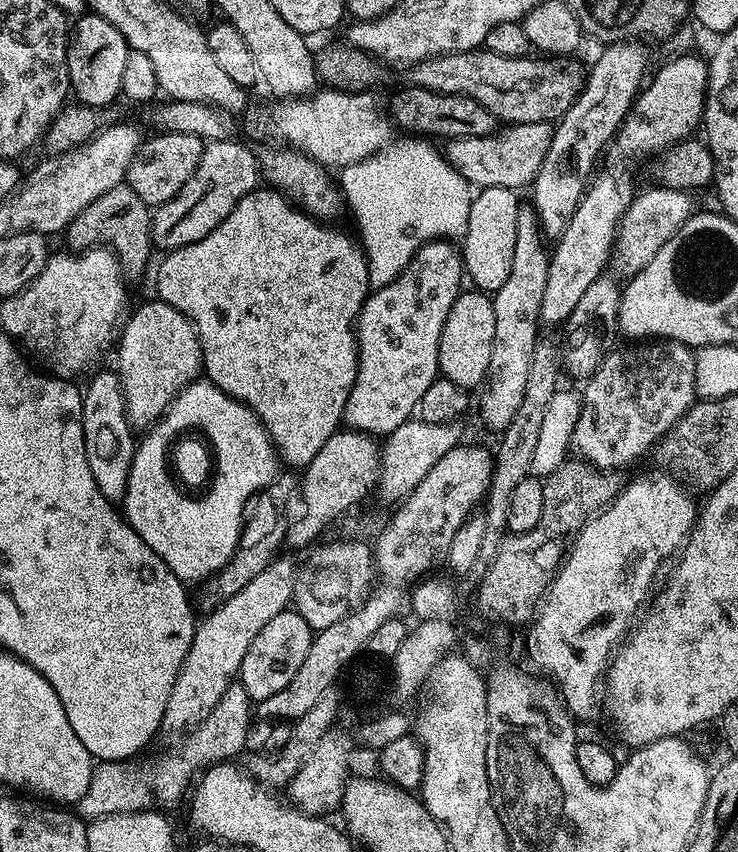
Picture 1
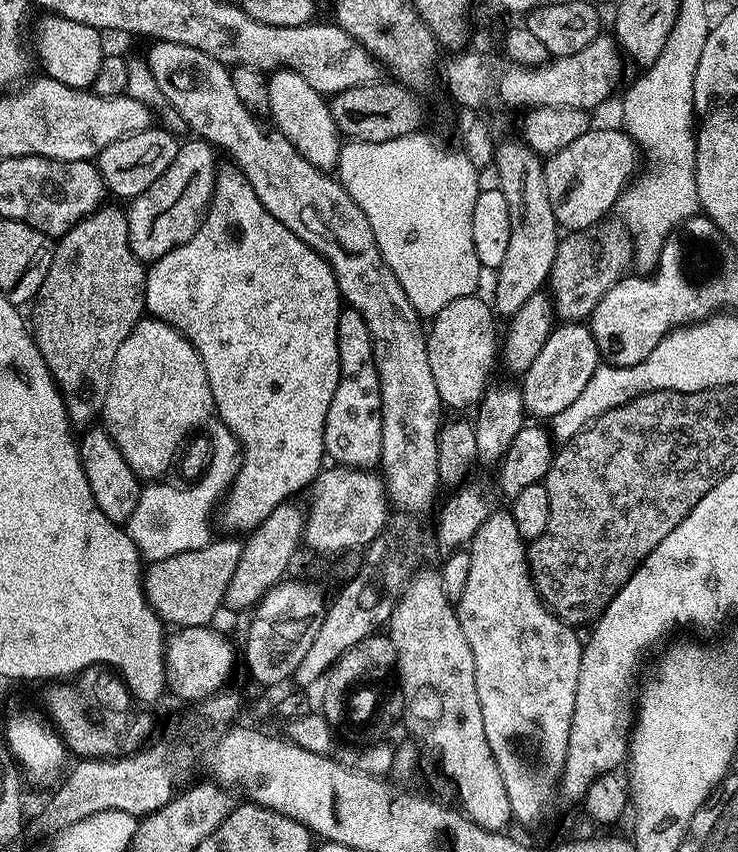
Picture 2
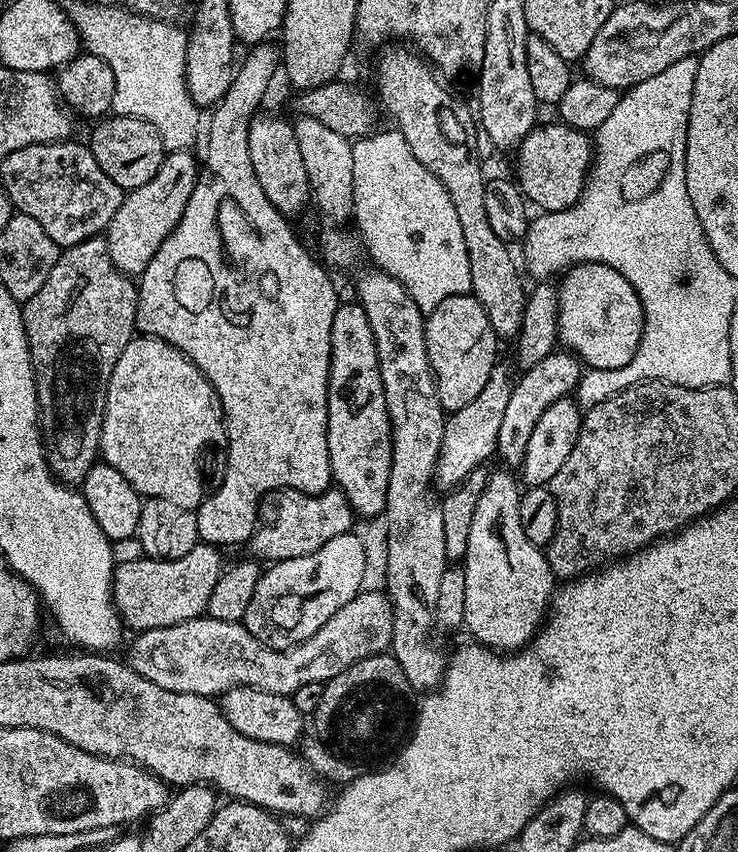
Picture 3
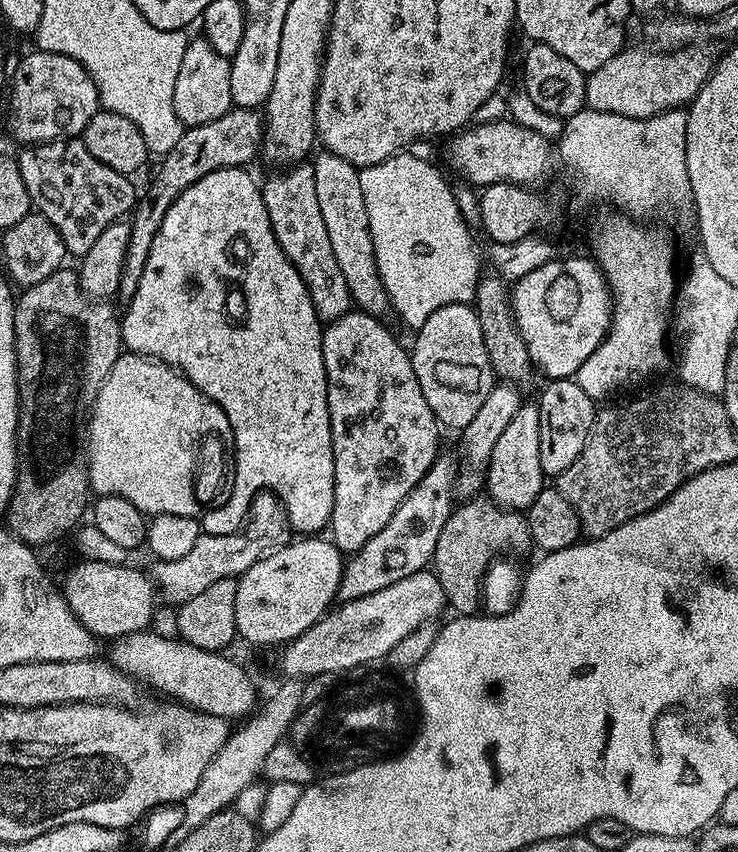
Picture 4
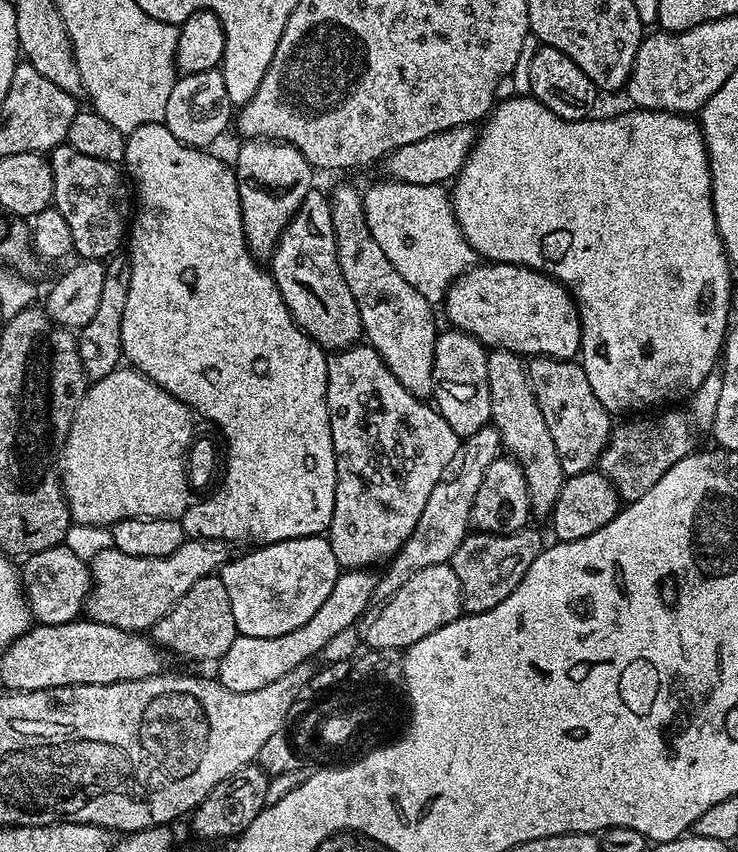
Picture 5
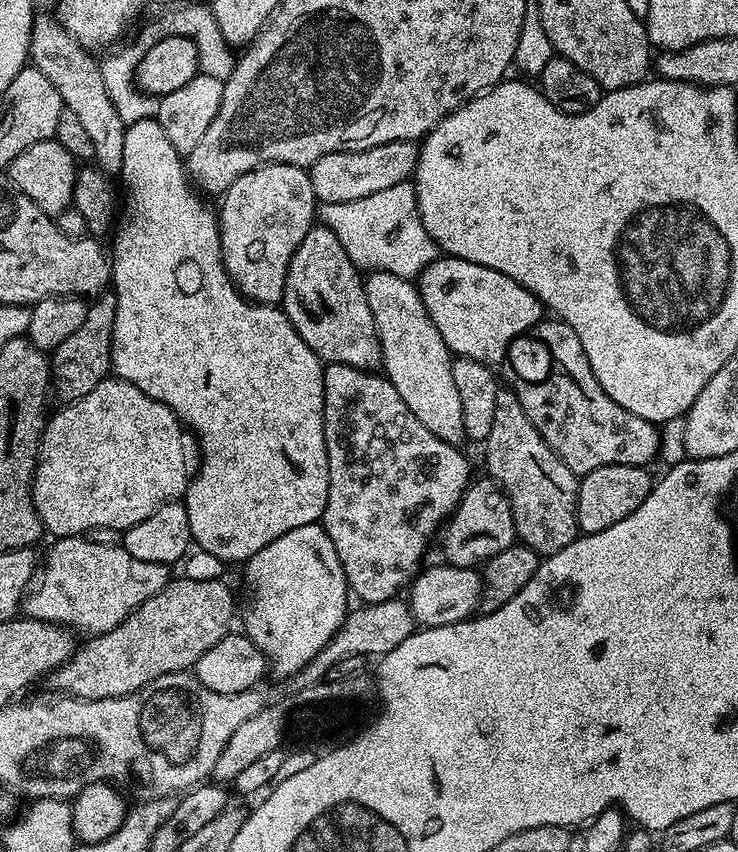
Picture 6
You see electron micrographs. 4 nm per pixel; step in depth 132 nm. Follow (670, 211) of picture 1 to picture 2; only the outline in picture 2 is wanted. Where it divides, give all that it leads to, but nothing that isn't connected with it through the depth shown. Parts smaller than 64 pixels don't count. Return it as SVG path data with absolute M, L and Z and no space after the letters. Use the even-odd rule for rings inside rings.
M605 218L593 228L567 233L556 245L550 277L551 287L556 287L551 293L555 315L564 322L587 321L606 290L623 280L633 264L632 233L619 218Z

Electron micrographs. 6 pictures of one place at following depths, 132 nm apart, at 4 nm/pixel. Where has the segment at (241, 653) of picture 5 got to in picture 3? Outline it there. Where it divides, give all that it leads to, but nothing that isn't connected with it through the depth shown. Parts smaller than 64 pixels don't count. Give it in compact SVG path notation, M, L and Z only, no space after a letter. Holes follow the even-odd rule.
M504 362L497 363L490 370L490 378L486 378L486 386L482 386L482 394L445 419L442 450L438 450L438 462L434 470L434 484L437 489L441 488L441 493L447 494L453 488L460 487L471 472L477 471L488 459L496 456L498 429L502 426L506 405L510 403L513 383L514 376L508 373Z

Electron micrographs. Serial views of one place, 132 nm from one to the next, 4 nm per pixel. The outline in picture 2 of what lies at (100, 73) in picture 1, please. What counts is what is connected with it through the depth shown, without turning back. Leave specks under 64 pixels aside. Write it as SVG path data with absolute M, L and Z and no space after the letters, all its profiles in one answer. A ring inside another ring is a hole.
M45 15L40 29L34 32L34 52L43 75L62 82L71 88L91 89L102 70L106 55L101 29L91 28L82 22L74 22L65 16Z

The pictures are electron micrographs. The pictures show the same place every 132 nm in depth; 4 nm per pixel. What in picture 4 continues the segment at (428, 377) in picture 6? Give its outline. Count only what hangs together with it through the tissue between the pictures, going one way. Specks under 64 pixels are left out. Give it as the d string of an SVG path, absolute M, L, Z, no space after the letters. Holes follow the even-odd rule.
M324 150L317 160L311 161L314 170L314 191L318 194L318 207L322 210L322 222L326 222L326 234L330 234L330 246L334 246L334 258L338 258L338 267L342 269L342 278L346 278L346 286L352 295L353 305L361 312L369 312L371 316L383 317L390 305L384 283L376 269L374 258L374 242L370 238L370 218L366 214L366 198L362 198L362 182L360 173L346 158Z

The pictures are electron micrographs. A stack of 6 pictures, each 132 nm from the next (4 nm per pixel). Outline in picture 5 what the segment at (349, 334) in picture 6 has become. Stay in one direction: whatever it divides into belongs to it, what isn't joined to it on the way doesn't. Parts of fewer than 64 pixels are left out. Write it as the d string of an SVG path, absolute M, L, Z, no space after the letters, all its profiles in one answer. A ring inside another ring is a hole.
M313 190L306 194L306 198L302 198L302 206L298 206L298 210L292 215L292 220L286 226L286 230L282 230L280 241L276 244L270 257L271 264L272 281L278 286L293 320L321 348L331 349L332 328L354 328L354 330L360 328L360 311L354 302L354 294L350 294L350 290L346 286L346 278L342 278L342 270L338 266L332 205L325 193L323 196L319 190Z

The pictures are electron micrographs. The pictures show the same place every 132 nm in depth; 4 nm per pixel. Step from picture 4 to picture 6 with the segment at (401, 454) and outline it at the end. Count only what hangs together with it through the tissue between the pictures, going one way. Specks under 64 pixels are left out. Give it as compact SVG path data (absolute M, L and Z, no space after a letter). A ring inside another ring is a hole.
M328 364L324 369L324 441L326 442L326 454L328 455L328 497L322 523L330 542L334 542L334 550L342 562L342 570L348 579L348 586L353 597L364 604L381 604L387 600L397 599L400 591L407 589L412 581L416 579L425 563L424 550L428 540L456 511L456 505L464 497L468 489L470 475L468 476L468 460L460 453L461 449L455 444L447 444L442 438L430 434L418 418L398 398L398 390L383 375L372 370L346 366L345 364Z

